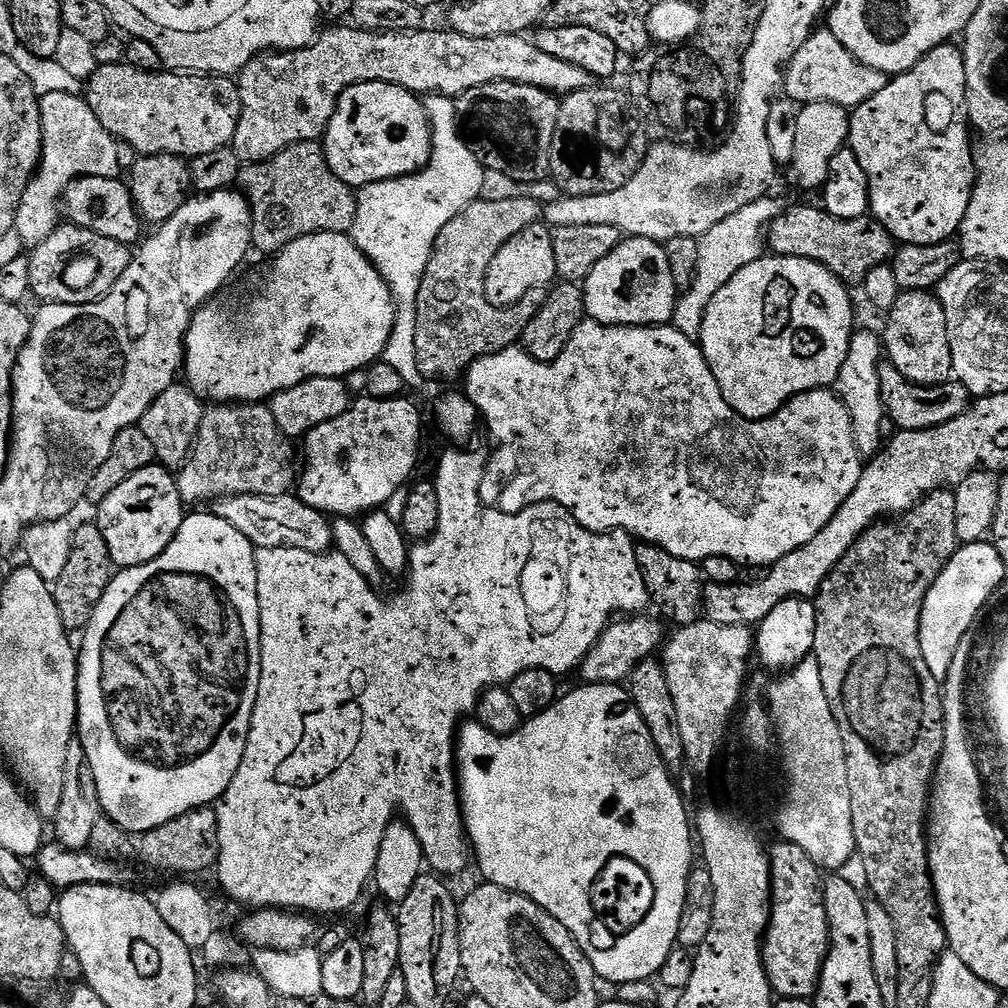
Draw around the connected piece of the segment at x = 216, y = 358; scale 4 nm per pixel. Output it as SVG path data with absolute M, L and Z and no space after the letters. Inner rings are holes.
M323 232L322 234L303 236L290 242L281 252L275 253L274 258L269 260L272 260L269 264L264 264L257 272L250 273L241 288L217 295L192 314L188 335L184 338L186 355L182 372L185 377L188 375L186 383L200 397L201 401L243 402L246 404L268 402L276 393L290 390L290 386L298 386L298 382L306 382L310 378L318 378L319 376L348 378L351 372L358 371L357 373L359 373L361 370L367 369L384 355L384 348L388 345L388 339L392 337L392 328L396 324L396 302L392 299L392 292L388 289L388 284L382 278L382 274L378 274L378 270L368 261L366 254L362 254L362 250L358 250L351 235L342 232Z

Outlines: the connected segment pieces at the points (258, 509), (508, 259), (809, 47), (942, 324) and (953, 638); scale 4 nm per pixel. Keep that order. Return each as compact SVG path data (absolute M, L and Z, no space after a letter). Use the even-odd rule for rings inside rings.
M254 494L226 496L211 501L210 511L213 516L230 522L230 526L234 526L238 534L246 534L246 538L256 548L293 548L327 552L333 547L329 517L303 504L296 494L274 497Z
M543 222L526 226L526 230L514 234L510 242L499 245L493 252L496 253L493 254L488 269L485 272L483 269L482 272L486 302L490 302L490 306L495 308L514 306L514 302L518 302L522 294L530 294L530 290L544 288L557 279L552 229Z
M816 30L788 63L782 88L787 99L800 106L836 104L840 108L851 110L874 98L874 94L878 94L878 90L882 90L888 81L889 77L883 72L874 70L854 58L854 54L850 54L850 50L846 50L846 46L842 46L842 42L838 42L832 32Z
M901 291L898 302L886 314L882 327L882 348L887 363L892 364L915 384L947 384L953 379L950 338L946 330L946 310L931 291Z
M995 543L965 544L957 547L942 574L938 574L934 586L930 586L922 602L918 642L922 646L922 658L936 680L943 682L947 678L950 666L958 658L956 651L964 644L965 634L972 631L974 618L984 611L996 587L1005 583L1004 572L1006 566Z

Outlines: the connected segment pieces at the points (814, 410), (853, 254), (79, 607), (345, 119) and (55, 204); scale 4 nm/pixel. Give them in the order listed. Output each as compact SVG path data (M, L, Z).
M585 318L573 330L570 342L552 364L538 362L530 358L523 347L513 346L474 361L463 377L462 388L483 423L484 420L488 423L493 438L500 443L496 448L501 464L500 476L508 480L494 500L495 507L500 511L517 516L531 504L557 504L565 508L587 532L627 532L637 541L658 546L674 558L683 560L703 562L708 556L721 556L741 566L777 564L786 558L786 554L806 546L806 542L810 542L810 538L814 538L814 534L818 534L818 530L822 530L822 526L838 514L838 506L854 494L854 486L858 486L858 478L862 478L864 473L865 461L856 445L848 407L835 391L815 388L812 392L803 392L788 400L772 416L746 420L733 414L732 407L722 398L722 390L718 390L718 382L714 382L714 374L699 343L686 338L686 334L671 326L622 328L605 326L597 320Z
M808 204L785 207L772 219L766 233L766 248L771 255L813 260L849 286L863 285L866 274L874 266L889 263L897 247L897 241L871 215L843 220L834 218L823 207L811 208Z
M77 523L72 530L70 558L62 569L62 575L52 584L54 602L58 606L58 614L61 615L65 630L76 634L87 628L98 602L102 602L102 594L106 594L110 586L113 575L114 565L110 558L110 546L106 546L106 538L102 538L99 523Z
M362 82L350 86L335 102L322 143L332 173L353 190L359 190L379 180L393 180L420 171L432 157L432 127L417 93L386 82Z
M48 92L40 96L40 121L42 122L43 150L40 164L27 184L26 192L15 216L16 231L25 251L31 252L46 242L46 238L58 228L62 222L63 194L69 183L80 177L118 178L122 169L118 164L117 140L98 122L94 110L90 110L87 99L83 95L75 96L72 92Z

